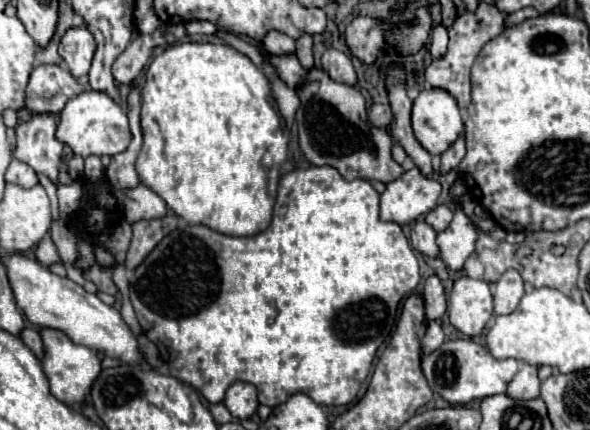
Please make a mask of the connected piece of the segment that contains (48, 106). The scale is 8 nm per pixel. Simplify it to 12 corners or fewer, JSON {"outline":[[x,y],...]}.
{"outline":[[40,65],[26,87],[30,115],[58,115],[82,83]]}

